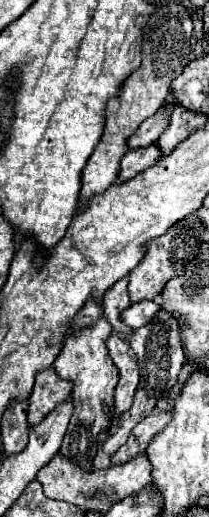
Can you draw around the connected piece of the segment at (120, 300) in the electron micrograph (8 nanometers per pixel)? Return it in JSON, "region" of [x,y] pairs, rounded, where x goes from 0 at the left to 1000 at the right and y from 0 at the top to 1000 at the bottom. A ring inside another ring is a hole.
{"region":[[[593,534],[584,542],[565,542],[498,573],[507,573],[507,580],[488,580],[488,596],[498,596],[507,619],[536,627],[545,642],[593,646],[593,654],[622,658],[622,650],[641,646],[641,638],[612,634],[612,631],[574,619],[574,607],[632,588],[622,576],[612,576],[612,534]]]}

